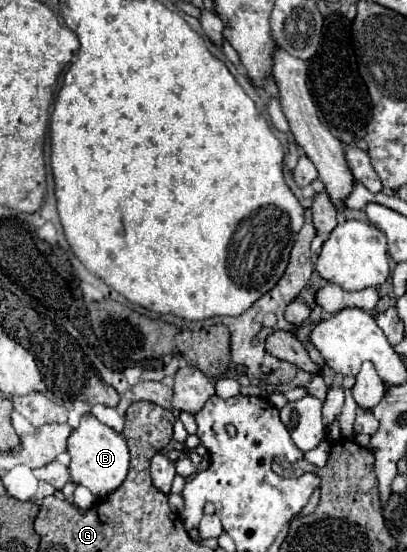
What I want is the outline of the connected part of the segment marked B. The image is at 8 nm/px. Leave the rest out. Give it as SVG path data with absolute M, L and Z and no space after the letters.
M85 415L81 419L81 425L69 437L67 451L71 455L71 465L69 465L71 481L87 487L97 499L105 499L115 489L119 489L119 485L125 481L127 469L129 469L127 443L119 433L115 433L111 427L103 425L97 417Z

